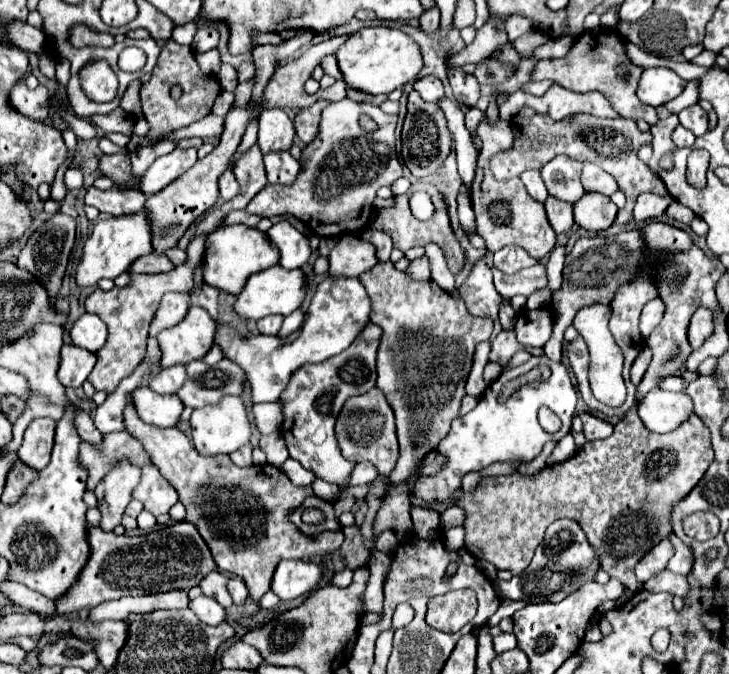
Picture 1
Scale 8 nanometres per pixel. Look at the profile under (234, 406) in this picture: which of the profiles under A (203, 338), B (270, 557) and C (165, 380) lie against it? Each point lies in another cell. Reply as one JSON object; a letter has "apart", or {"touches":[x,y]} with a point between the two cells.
{"A":"apart","B":{"touches":[204,454]},"C":"apart"}

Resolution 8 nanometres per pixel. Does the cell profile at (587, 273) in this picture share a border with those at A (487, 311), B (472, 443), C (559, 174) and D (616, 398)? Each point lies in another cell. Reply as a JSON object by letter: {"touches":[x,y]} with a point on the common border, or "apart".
{"A":"apart","B":{"touches":[551,359]},"C":"apart","D":{"touches":[588,305]}}

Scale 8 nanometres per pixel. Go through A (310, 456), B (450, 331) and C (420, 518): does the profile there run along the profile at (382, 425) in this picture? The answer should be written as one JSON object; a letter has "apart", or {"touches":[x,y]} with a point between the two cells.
{"A":{"touches":[335,421]},"B":{"touches":[395,426]},"C":"apart"}

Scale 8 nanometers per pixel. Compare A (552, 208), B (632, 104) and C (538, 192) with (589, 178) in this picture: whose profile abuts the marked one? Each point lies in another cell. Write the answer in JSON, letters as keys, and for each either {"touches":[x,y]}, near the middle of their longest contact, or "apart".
{"A":"apart","B":"apart","C":"apart"}

